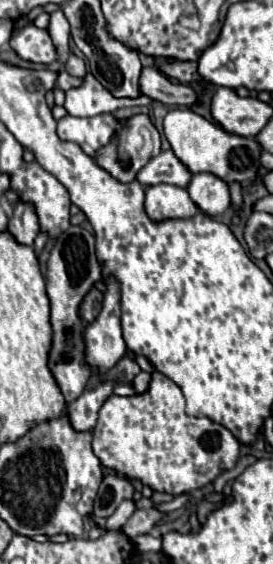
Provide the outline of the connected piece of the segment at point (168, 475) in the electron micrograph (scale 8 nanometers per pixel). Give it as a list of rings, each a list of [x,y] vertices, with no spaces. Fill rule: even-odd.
[[[155,371],[147,393],[133,397],[111,395],[93,429],[93,451],[103,467],[115,469],[127,479],[139,479],[153,491],[181,495],[215,481],[221,471],[233,469],[241,443],[233,433],[211,421],[185,413],[185,399],[177,383]]]

